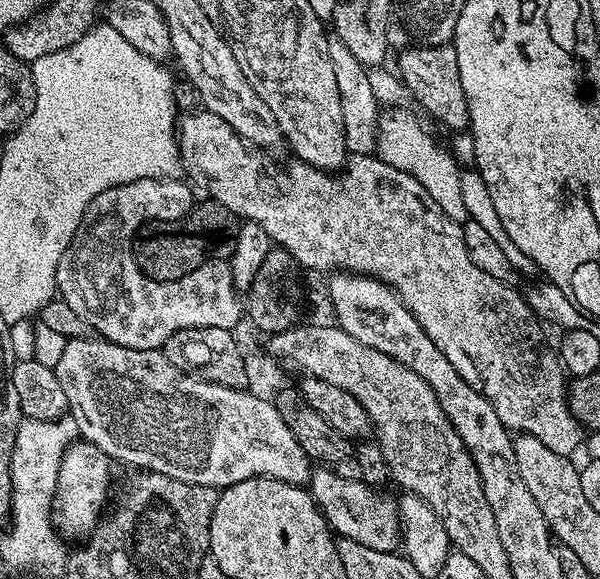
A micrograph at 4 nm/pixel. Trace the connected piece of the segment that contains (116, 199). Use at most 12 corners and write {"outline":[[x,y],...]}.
{"outline":[[180,177],[90,201],[56,289],[99,338],[155,351],[182,329],[232,331],[227,262],[154,281],[143,223],[192,208]]}

